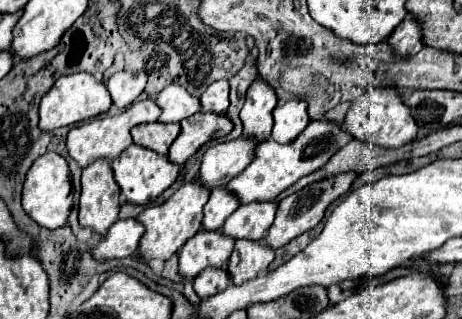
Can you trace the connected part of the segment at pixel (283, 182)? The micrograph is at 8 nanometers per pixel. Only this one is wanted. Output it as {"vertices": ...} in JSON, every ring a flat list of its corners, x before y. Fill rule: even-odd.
{"vertices":[[316,121,310,123,302,135,288,143,288,145,280,145,274,139,268,139,260,145,256,145,254,157,248,163,248,167,236,175,236,179,232,179,226,189,238,199,240,205,248,205,248,203,262,203,268,199,274,199,280,191,286,191,292,183,296,183,296,179,302,179,304,175,310,175,312,171,324,167,324,163,336,153,336,149,344,147,344,143,352,141,352,137,348,137,348,133,338,127,332,121]]}

